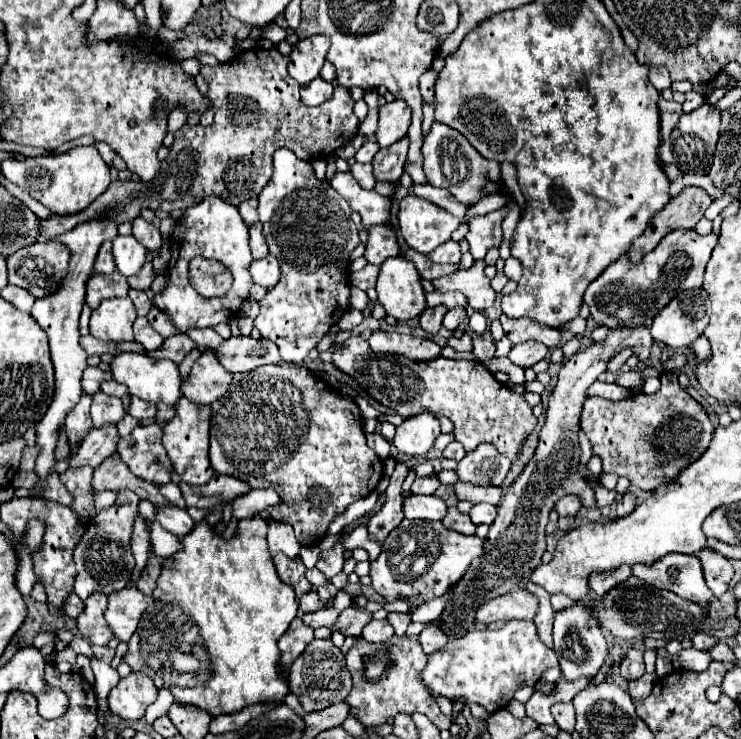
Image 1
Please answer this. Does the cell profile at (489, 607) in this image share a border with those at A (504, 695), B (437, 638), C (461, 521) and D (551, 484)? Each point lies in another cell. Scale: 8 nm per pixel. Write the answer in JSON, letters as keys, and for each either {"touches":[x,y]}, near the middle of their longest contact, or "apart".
{"A":{"touches":[520,619]},"B":"apart","C":"apart","D":{"touches":[491,599]}}

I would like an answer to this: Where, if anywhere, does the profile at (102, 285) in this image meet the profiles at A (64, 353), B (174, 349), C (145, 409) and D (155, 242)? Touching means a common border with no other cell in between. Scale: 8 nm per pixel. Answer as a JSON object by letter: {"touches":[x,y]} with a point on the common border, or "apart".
{"A":{"touches":[85,288]},"B":"apart","C":"apart","D":"apart"}

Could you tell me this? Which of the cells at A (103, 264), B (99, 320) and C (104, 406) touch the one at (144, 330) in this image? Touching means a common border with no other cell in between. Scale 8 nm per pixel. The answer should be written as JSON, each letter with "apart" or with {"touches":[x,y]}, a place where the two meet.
{"A":"apart","B":{"touches":[132,328]},"C":"apart"}

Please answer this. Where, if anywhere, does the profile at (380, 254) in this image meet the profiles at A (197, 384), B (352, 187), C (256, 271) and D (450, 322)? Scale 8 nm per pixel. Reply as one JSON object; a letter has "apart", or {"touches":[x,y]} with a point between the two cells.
{"A":"apart","B":{"touches":[378,223]},"C":"apart","D":"apart"}

